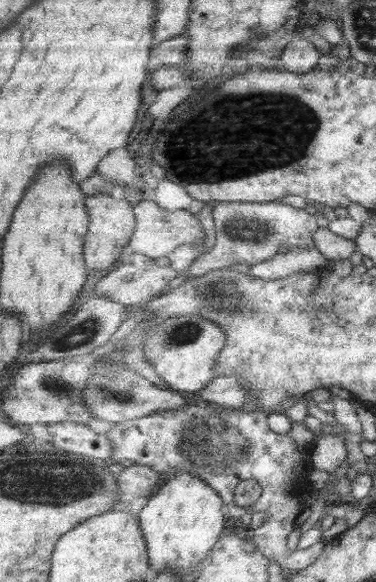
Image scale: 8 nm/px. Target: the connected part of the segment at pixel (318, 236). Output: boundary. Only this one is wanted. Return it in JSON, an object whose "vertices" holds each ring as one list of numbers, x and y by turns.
{"vertices":[[317,225,317,230,313,232,315,247,326,257,326,262,322,269,334,271,334,266,338,262,350,259,357,249,355,241,342,238,334,234,329,228]]}

